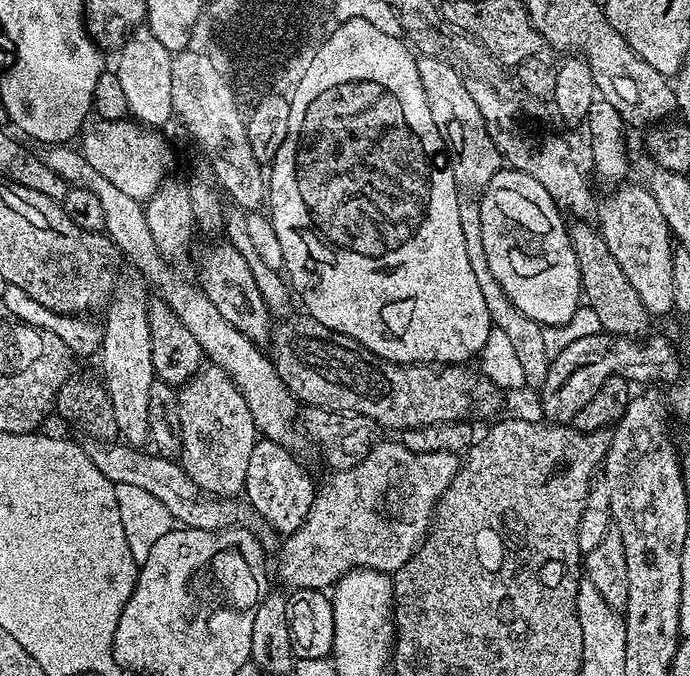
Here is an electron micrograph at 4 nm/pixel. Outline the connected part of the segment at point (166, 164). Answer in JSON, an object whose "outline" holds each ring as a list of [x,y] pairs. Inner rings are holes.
{"outline":[[[128,118],[97,119],[95,123],[82,136],[82,151],[86,162],[90,162],[90,166],[102,174],[102,178],[114,182],[114,186],[121,188],[129,198],[147,202],[171,173],[168,171],[172,168],[172,148],[168,145],[167,138],[159,136],[159,131]]]}

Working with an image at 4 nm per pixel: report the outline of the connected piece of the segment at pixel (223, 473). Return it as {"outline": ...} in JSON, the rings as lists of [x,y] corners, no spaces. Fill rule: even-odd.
{"outline":[[[209,363],[191,376],[179,389],[182,454],[179,463],[204,492],[221,498],[236,498],[243,493],[250,453],[258,439],[256,423],[238,386],[217,364]]]}

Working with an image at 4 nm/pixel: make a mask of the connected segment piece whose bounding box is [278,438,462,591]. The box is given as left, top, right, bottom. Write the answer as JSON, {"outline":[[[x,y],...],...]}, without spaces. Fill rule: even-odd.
{"outline":[[[399,439],[383,440],[375,443],[368,454],[350,469],[335,471],[333,477],[317,489],[307,522],[283,539],[284,544],[278,556],[278,576],[289,587],[287,589],[326,590],[355,568],[395,574],[402,566],[406,566],[416,549],[424,543],[436,515],[436,504],[459,470],[461,457],[455,452],[416,454],[414,450],[406,450]],[[384,496],[392,499],[392,517],[389,520],[379,510],[384,504]]]}

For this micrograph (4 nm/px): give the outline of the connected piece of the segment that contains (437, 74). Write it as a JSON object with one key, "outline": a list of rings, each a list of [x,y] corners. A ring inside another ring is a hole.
{"outline":[[[420,56],[417,59],[422,88],[426,90],[426,100],[430,102],[430,114],[434,114],[434,122],[446,138],[457,185],[469,184],[476,190],[483,190],[490,178],[500,172],[500,151],[498,146],[494,146],[494,138],[490,138],[488,124],[482,118],[482,110],[478,110],[478,102],[474,102],[470,94],[468,80],[460,77],[459,70],[446,61],[444,56]]]}

